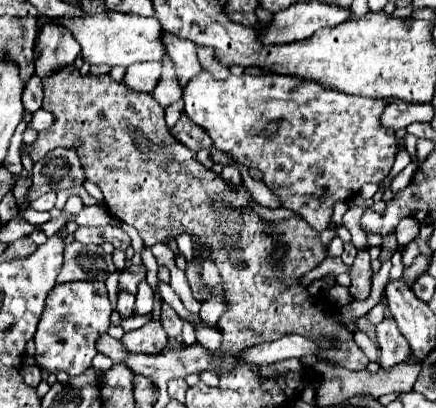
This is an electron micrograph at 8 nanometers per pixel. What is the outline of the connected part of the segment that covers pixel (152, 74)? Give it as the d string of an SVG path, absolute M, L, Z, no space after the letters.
M137 63L127 69L125 85L133 91L151 93L161 79L161 63Z

